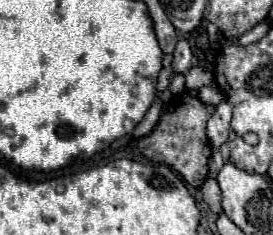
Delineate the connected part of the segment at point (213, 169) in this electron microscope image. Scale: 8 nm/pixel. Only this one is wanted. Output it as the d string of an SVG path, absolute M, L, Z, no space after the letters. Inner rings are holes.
M214 149L208 161L210 161L210 163L208 163L208 177L210 177L210 179L216 179L216 175L218 175L220 167L222 167L222 163L224 163L224 161L222 161L220 151L218 151L218 149Z

